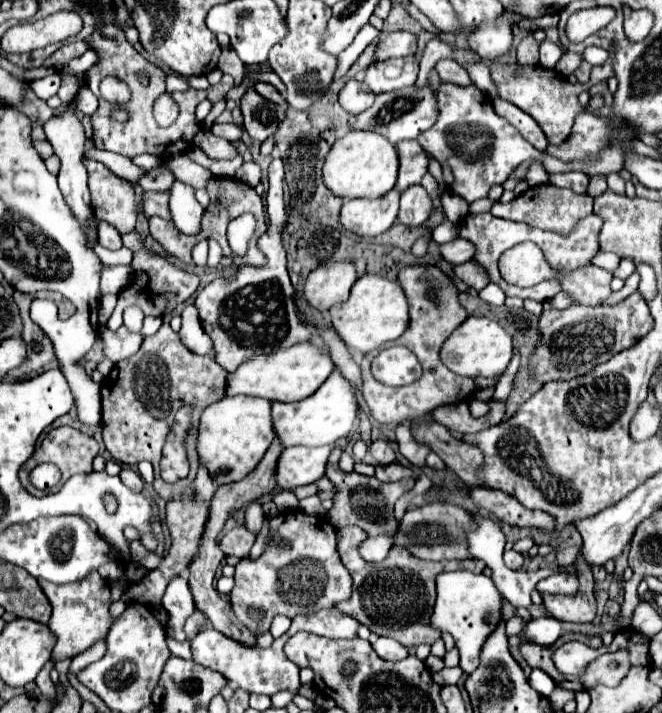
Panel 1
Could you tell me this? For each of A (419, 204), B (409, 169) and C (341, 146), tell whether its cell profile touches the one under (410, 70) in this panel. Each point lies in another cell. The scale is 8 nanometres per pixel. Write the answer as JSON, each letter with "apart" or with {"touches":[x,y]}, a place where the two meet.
{"A":"apart","B":"apart","C":"apart"}

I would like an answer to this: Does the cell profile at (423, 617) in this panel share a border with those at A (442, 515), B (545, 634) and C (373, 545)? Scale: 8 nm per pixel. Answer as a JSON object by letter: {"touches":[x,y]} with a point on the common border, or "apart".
{"A":{"touches":[429,559]},"B":"apart","C":{"touches":[366,559]}}

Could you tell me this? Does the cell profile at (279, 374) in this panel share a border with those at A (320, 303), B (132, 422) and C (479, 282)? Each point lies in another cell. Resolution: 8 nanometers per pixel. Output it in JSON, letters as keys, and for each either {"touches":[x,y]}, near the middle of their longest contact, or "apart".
{"A":"apart","B":{"touches":[225,383]},"C":"apart"}

